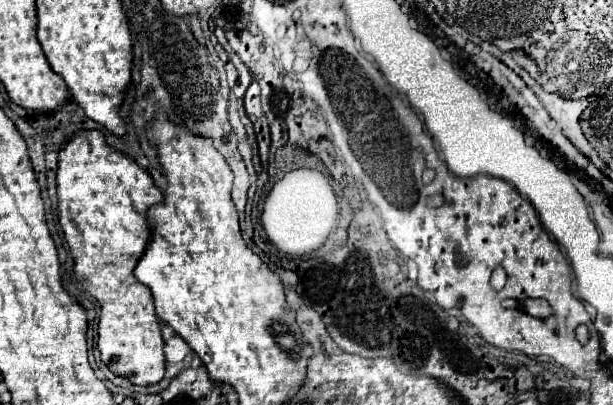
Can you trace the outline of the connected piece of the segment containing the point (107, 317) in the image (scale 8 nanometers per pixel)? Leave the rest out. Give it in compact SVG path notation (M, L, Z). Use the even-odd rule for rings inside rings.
M89 130L87 134L85 132L75 134L69 142L65 142L63 150L59 152L57 196L59 196L59 222L65 230L65 238L75 258L75 274L101 304L101 322L99 322L99 340L97 340L101 360L115 376L123 376L131 384L151 386L161 382L165 376L161 326L155 314L153 294L145 284L135 280L133 270L151 240L151 224L147 212L153 204L163 202L163 192L155 186L147 170L139 168L135 160L117 154L113 148L109 148L101 132Z

